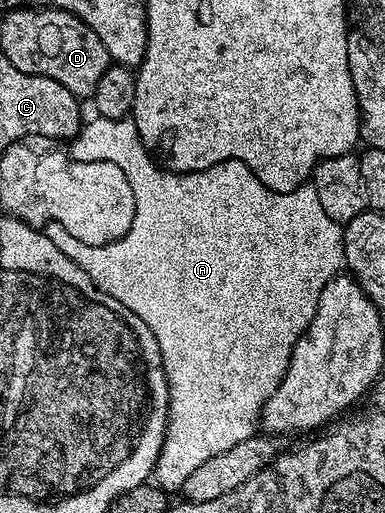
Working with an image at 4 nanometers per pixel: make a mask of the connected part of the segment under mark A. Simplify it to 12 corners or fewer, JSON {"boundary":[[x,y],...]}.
{"boundary":[[131,118],[122,235],[46,234],[158,341],[154,479],[257,434],[345,266],[311,185],[164,170]]}

